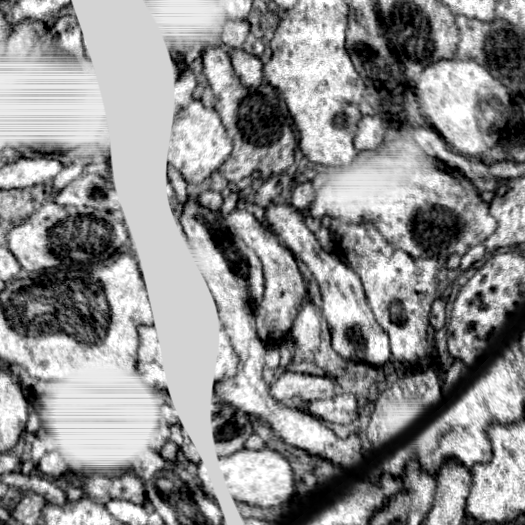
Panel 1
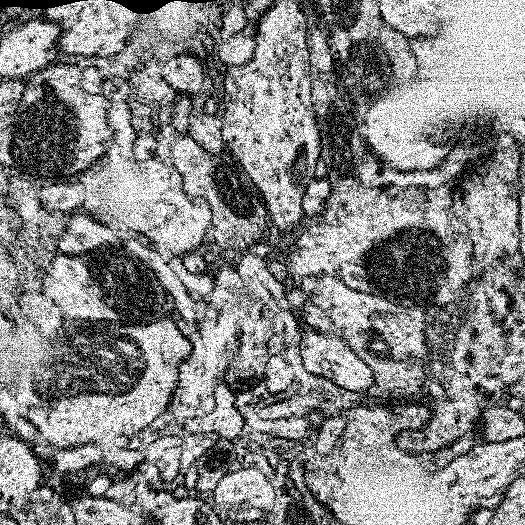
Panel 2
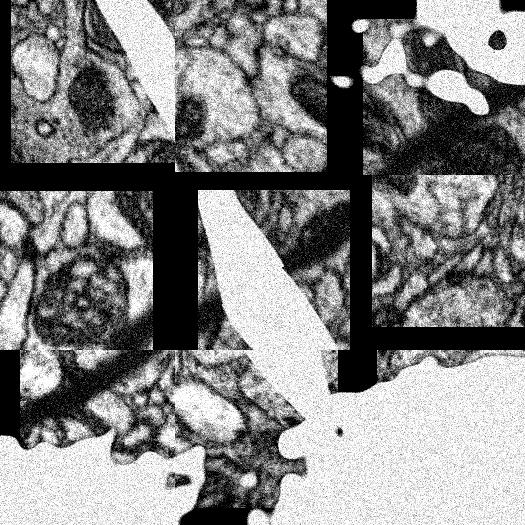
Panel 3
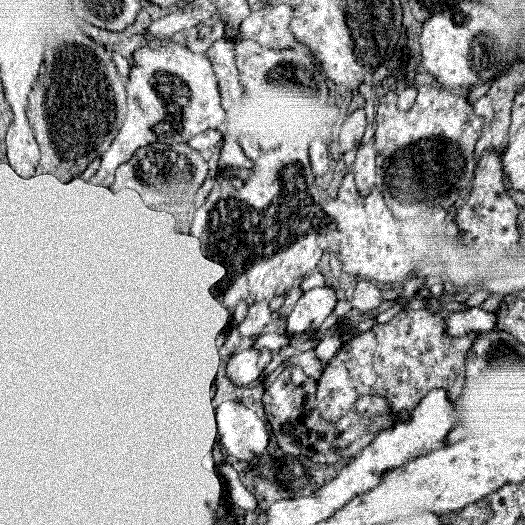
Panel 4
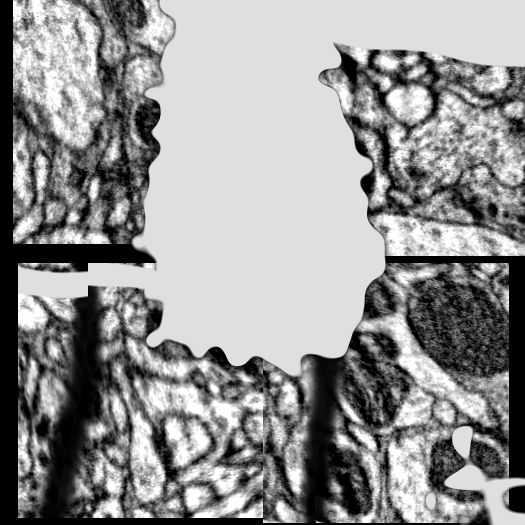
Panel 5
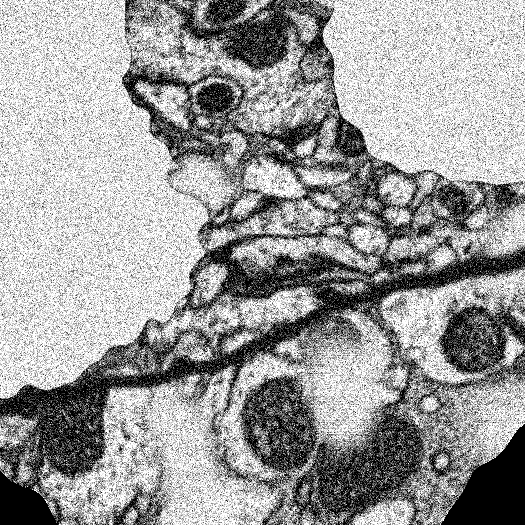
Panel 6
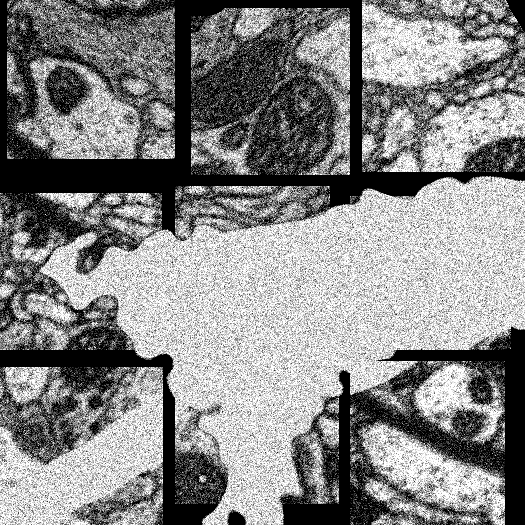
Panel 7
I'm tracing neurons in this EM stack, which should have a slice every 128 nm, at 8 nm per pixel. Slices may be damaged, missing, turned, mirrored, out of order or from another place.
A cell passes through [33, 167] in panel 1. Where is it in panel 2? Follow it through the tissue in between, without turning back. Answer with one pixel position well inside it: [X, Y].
[55, 197]

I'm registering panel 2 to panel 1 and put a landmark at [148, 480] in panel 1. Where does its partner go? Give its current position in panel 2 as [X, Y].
[162, 517]

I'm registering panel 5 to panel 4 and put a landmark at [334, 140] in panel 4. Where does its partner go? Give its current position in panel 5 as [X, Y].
[266, 383]

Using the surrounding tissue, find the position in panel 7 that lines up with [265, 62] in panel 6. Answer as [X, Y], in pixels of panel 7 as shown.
[199, 468]

